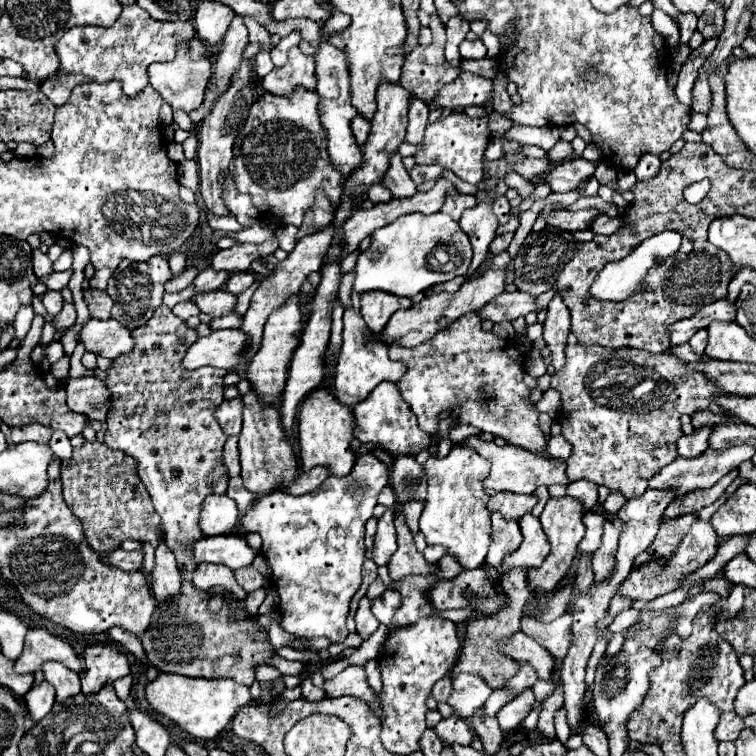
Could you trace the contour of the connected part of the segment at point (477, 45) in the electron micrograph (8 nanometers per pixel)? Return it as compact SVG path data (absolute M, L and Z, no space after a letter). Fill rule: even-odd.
M463 40L461 42L461 56L463 58L485 58L487 56L487 48L481 40Z

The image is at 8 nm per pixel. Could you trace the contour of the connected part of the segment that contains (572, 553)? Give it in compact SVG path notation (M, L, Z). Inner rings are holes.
M549 498L543 514L541 514L541 526L543 526L543 532L547 534L547 540L551 544L551 552L549 556L545 558L545 562L535 568L535 570L527 570L527 584L533 584L533 592L535 594L545 594L545 592L553 592L559 582L569 574L579 550L579 542L585 534L585 526L583 526L583 506L579 500L575 498Z

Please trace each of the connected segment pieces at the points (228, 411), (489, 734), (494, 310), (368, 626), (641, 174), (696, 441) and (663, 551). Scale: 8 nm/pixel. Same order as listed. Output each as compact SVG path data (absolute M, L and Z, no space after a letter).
M241 398L225 400L225 402L215 410L215 418L217 418L219 426L223 428L223 432L225 432L227 436L239 434L239 432L241 432L241 422L243 422L243 402L241 402Z
M477 708L475 716L471 718L471 726L479 734L483 746L485 746L485 754L493 754L499 750L499 744L503 742L503 732L501 732L495 716L487 716L483 708Z
M503 292L499 296L495 296L495 300L491 300L491 304L483 306L477 316L481 320L489 320L493 324L497 322L513 322L515 318L519 316L525 316L529 314L531 310L539 312L539 308L535 306L535 298L531 294L525 294L525 292Z
M361 598L359 600L359 608L357 608L357 614L355 614L355 622L357 622L357 634L363 640L369 638L379 628L379 620L371 612L371 600L369 598Z
M645 154L645 156L641 156L641 160L639 160L637 168L635 168L637 180L649 180L651 176L657 176L659 164L661 164L661 160L659 160L655 154Z
M711 426L697 428L691 436L681 436L679 442L677 442L679 456L683 456L683 458L697 458L699 454L703 454L707 450L709 436L711 436Z
M687 514L675 520L667 520L663 524L663 530L659 530L659 536L651 544L649 552L653 556L671 556L695 520L697 520L697 514Z

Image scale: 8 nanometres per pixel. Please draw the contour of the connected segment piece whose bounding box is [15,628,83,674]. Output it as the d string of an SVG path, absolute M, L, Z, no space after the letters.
M31 628L25 636L23 654L19 656L19 660L15 660L15 672L19 672L19 674L37 672L37 670L41 670L43 662L47 662L47 660L61 662L75 672L83 670L81 660L75 654L71 644L53 636L45 628Z

